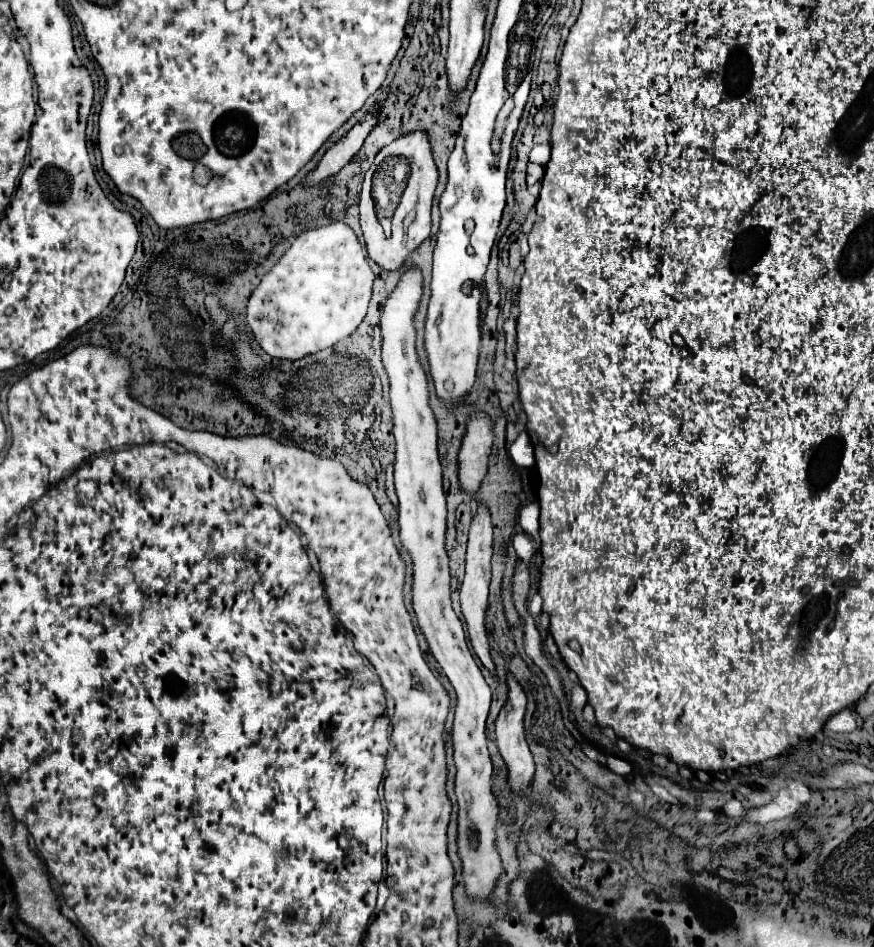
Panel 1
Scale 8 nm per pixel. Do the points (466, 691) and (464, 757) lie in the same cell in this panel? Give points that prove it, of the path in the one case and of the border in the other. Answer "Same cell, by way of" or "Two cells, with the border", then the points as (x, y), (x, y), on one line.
Same cell, by way of (466, 743)

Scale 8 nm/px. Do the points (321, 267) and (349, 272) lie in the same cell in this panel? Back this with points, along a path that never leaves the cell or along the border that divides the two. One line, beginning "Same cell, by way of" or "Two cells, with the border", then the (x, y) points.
Same cell, by way of (335, 263)

